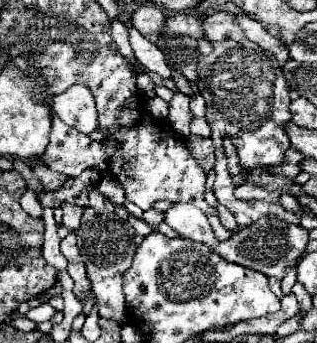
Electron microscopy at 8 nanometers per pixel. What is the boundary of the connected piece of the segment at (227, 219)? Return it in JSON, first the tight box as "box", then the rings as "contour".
{"box":[216,204,238,232],"contour":[[[218,204],[216,208],[218,208],[218,214],[220,214],[220,220],[222,220],[222,224],[224,224],[228,230],[236,232],[236,230],[238,230],[238,224],[236,224],[236,220],[234,220],[232,212],[230,212],[226,206],[222,206],[222,204]]]}

